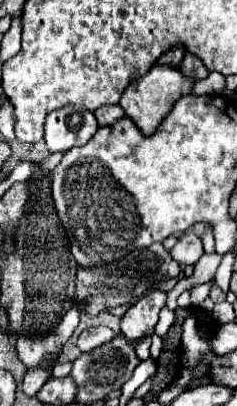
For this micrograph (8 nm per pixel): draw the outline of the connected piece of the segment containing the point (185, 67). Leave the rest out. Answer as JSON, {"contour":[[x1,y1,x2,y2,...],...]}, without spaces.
{"contour":[[188,51,184,53,184,59,182,59,182,63,180,63,180,69,182,69,182,73,186,73,186,75,196,75,196,79,204,79,204,77,208,77,208,69,204,67,204,63,202,63,202,59,198,59,196,55,190,55]]}

